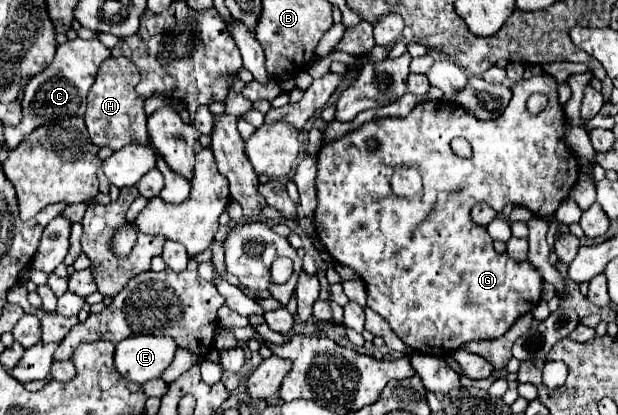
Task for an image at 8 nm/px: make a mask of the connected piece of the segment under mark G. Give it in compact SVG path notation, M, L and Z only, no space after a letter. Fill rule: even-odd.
M541 75L541 77L531 77L531 79L525 79L525 81L519 81L513 85L513 99L511 103L507 105L507 109L503 111L503 115L499 119L491 119L491 121L481 121L477 119L475 115L467 113L463 107L459 105L451 105L443 99L439 101L425 101L421 105L417 105L413 109L411 115L403 117L403 119L397 119L397 117L385 117L385 119L375 119L375 121L369 121L365 125L361 125L359 129L355 131L349 131L345 133L341 139L335 139L335 141L329 141L321 147L319 155L317 155L317 177L315 177L315 187L317 187L317 209L315 209L315 217L313 217L313 225L315 225L315 231L317 231L317 237L319 241L323 243L323 247L327 249L327 253L341 265L347 265L351 269L355 269L361 279L365 281L365 287L367 287L367 307L371 307L375 313L379 313L393 329L393 333L407 345L411 347L413 351L419 351L423 355L435 355L435 357L447 357L451 355L453 351L457 351L459 347L463 347L465 343L469 341L483 341L483 339L497 339L501 335L505 335L509 331L509 327L525 313L533 311L539 301L541 301L541 291L543 291L543 277L541 277L541 271L537 271L529 261L515 261L511 259L509 255L499 255L495 253L493 249L493 239L489 233L485 233L485 227L477 225L471 221L471 207L479 201L491 205L495 211L501 211L505 203L515 203L515 205L523 205L527 207L529 211L533 211L537 217L549 217L557 211L559 203L563 199L569 197L569 191L573 187L573 183L577 181L577 173L579 173L579 165L577 165L577 159L573 157L573 153L567 149L567 145L563 143L563 133L565 133L565 113L563 113L563 107L559 105L557 101L557 83L553 77L549 75ZM533 93L543 93L547 95L547 107L537 113L537 115L531 115L527 111L527 99L533 95ZM455 137L465 137L469 143L471 143L471 149L473 149L473 157L471 159L459 159L451 147L449 147L449 141L455 139ZM367 141L375 141L377 147L375 149L369 149L367 147ZM401 167L415 167L421 177L423 177L423 201L417 201L417 199L403 199L403 197L397 197L391 193L391 175L395 171L399 171ZM439 205L439 213L431 213L433 207Z

